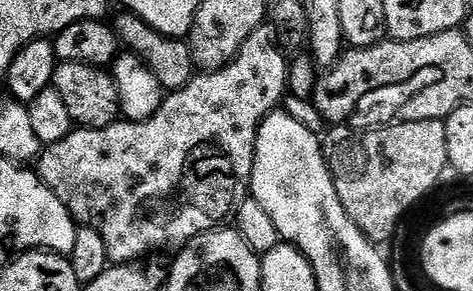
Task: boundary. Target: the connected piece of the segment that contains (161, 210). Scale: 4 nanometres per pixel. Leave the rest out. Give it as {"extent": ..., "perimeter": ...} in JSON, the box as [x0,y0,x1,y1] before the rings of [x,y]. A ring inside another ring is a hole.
{"extent":[37,23,289,263],"perimeter":[[[264,23],[259,26],[257,31],[253,31],[253,35],[249,35],[249,39],[243,44],[241,51],[225,68],[200,72],[192,77],[185,87],[168,92],[163,98],[163,106],[159,108],[157,115],[153,115],[148,121],[120,119],[104,129],[79,127],[65,139],[46,146],[37,158],[39,178],[55,192],[57,199],[61,199],[61,203],[65,203],[65,207],[80,226],[90,227],[99,232],[101,239],[105,239],[105,247],[109,251],[112,262],[139,263],[137,261],[141,260],[142,257],[149,256],[150,253],[159,253],[162,249],[173,248],[172,250],[174,250],[176,247],[182,247],[195,237],[200,237],[202,233],[210,233],[212,229],[218,229],[224,223],[230,222],[234,218],[235,212],[241,207],[241,203],[248,200],[259,128],[269,114],[280,108],[279,100],[282,99],[283,93],[285,97],[288,92],[288,68],[289,57],[279,45],[277,31],[270,23]]]}

